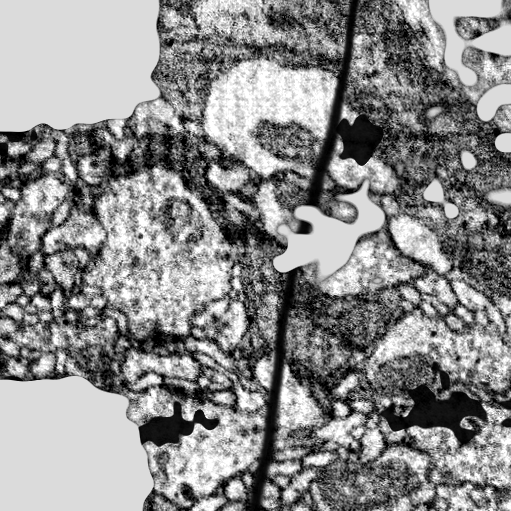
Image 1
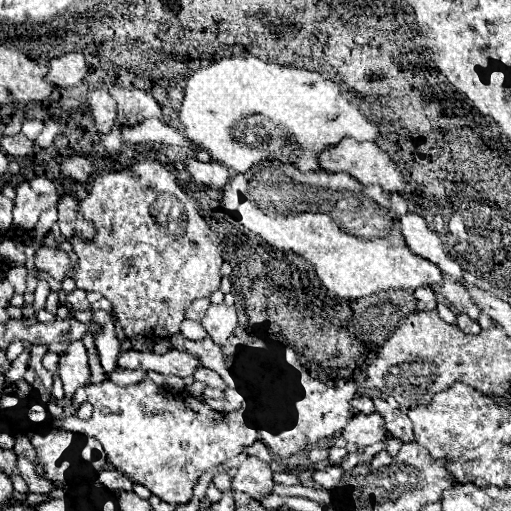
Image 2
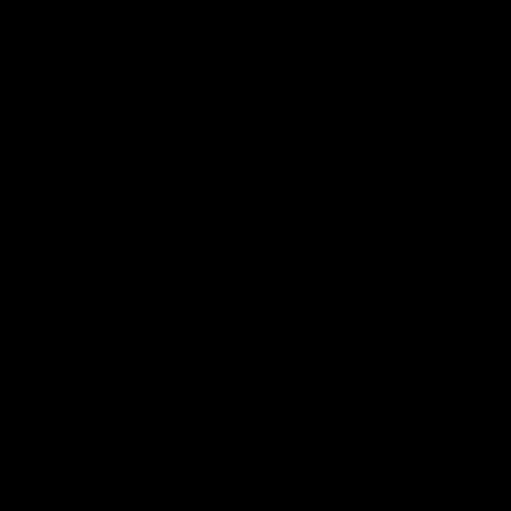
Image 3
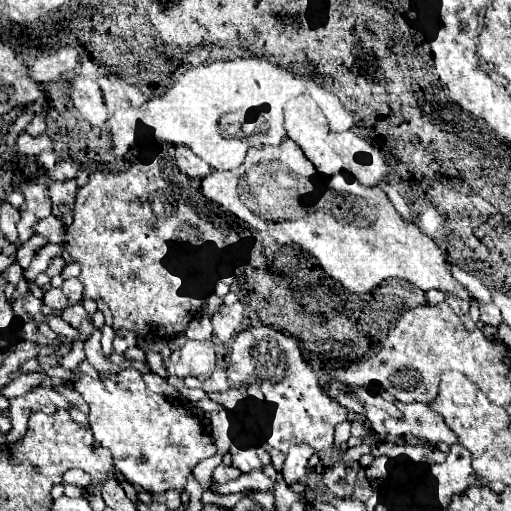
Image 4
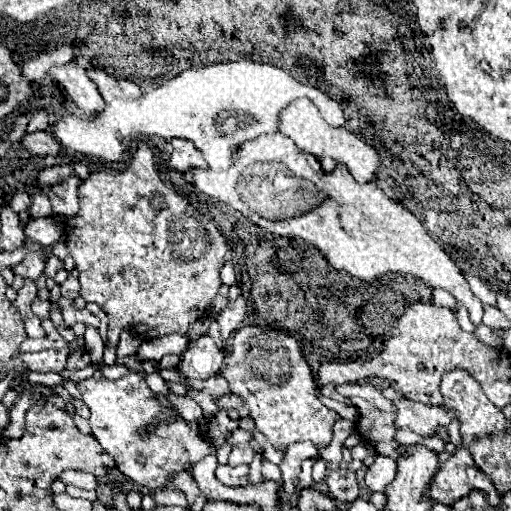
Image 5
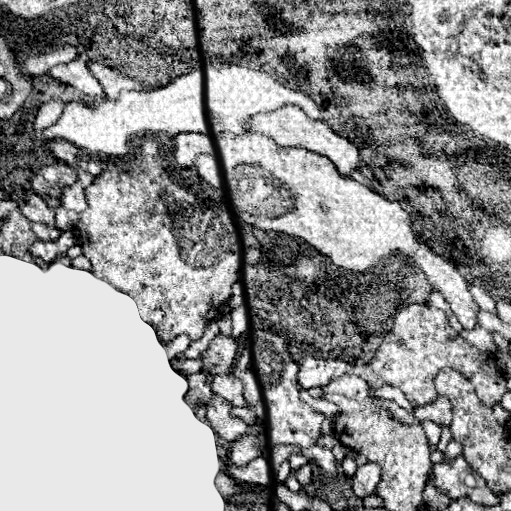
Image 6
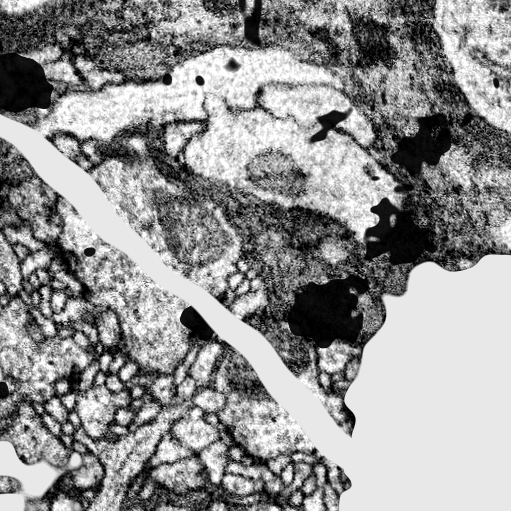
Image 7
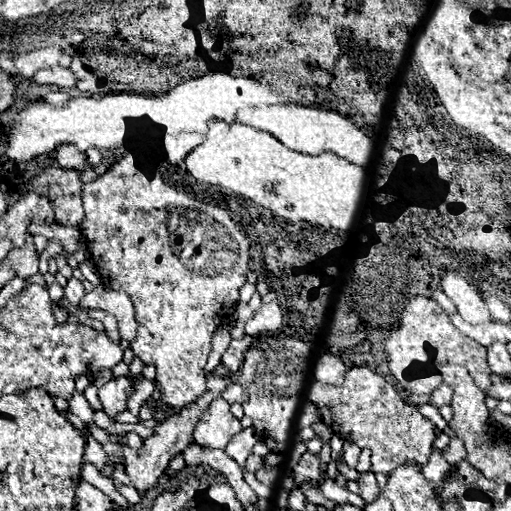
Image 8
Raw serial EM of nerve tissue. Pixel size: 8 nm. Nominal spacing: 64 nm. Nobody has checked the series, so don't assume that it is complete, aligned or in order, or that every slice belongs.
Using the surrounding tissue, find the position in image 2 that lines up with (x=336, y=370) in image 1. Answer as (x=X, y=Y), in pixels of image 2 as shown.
(x=348, y=372)

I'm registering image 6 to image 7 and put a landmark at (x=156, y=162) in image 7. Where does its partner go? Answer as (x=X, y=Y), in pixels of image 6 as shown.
(x=163, y=167)

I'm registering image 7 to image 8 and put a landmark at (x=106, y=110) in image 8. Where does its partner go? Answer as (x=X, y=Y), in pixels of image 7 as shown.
(x=102, y=99)

